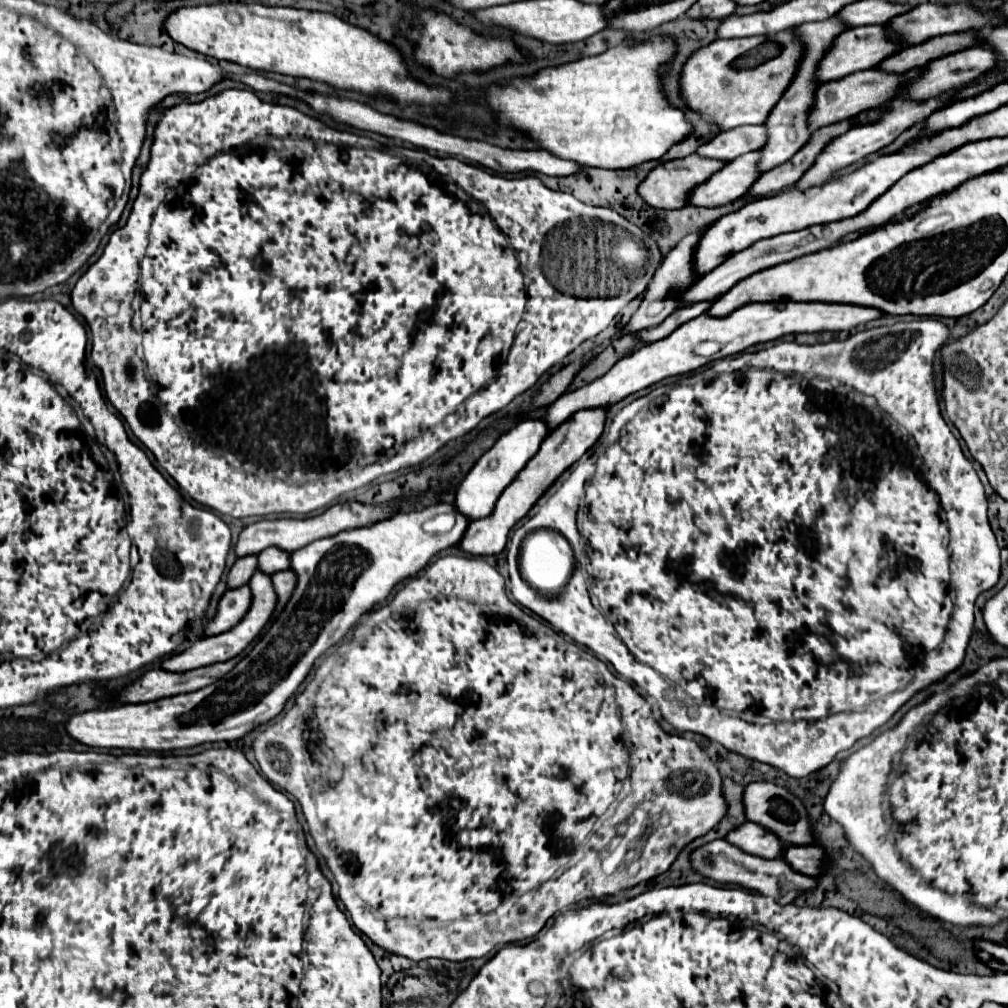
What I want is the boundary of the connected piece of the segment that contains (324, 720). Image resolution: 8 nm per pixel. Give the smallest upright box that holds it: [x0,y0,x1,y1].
[252,557,726,961]

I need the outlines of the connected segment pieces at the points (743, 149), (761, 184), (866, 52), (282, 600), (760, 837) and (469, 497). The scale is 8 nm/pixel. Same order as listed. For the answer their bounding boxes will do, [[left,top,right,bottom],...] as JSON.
[[696,125,766,161],[746,121,852,197],[816,25,900,83],[272,569,298,615],[726,821,782,859],[454,417,550,521]]

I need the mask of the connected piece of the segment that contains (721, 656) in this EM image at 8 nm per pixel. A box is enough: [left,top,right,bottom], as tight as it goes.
[508,317,1000,779]

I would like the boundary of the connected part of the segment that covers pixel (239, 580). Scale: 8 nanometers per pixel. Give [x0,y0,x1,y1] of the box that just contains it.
[228,555,258,587]

